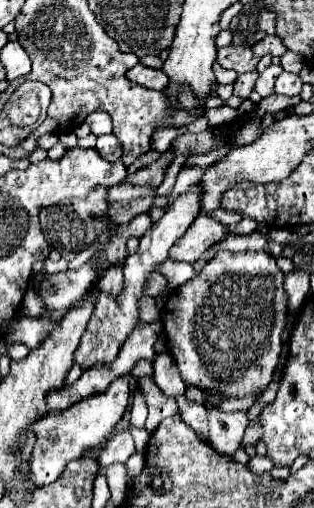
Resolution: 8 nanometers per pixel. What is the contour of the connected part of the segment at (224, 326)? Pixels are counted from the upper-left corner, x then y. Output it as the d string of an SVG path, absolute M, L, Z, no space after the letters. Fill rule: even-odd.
M222 250L218 252L200 274L196 274L192 280L188 280L186 284L178 286L166 300L164 304L164 312L162 312L162 320L164 320L164 334L166 334L166 342L168 342L168 352L174 356L182 380L186 382L186 386L198 386L198 388L220 388L220 392L224 396L246 396L246 394L254 394L254 392L262 392L270 380L272 380L272 372L278 364L278 356L280 356L280 334L284 330L286 324L286 294L282 290L282 282L284 282L284 274L280 268L276 268L276 260L264 252L228 252Z

